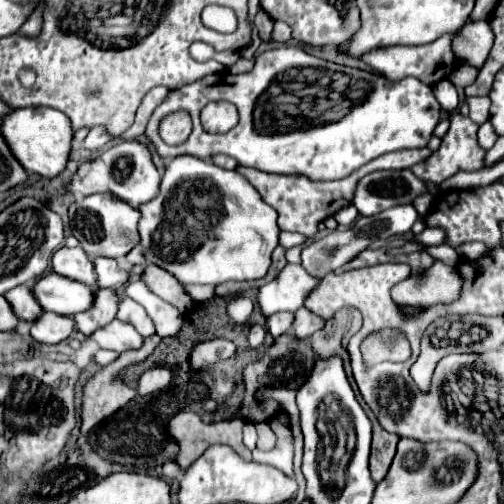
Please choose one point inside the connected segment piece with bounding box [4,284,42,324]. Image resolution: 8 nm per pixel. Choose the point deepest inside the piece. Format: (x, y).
(24, 305)

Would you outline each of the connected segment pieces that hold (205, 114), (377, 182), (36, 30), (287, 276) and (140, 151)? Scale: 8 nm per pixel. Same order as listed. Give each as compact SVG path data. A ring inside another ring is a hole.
M212 102L202 110L202 126L206 132L228 132L238 122L236 106L228 102Z
M384 170L372 172L356 184L352 204L362 216L378 214L390 206L410 204L426 186L410 170Z
M36 10L36 12L22 24L22 28L20 28L18 32L24 34L24 36L38 36L38 34L40 34L40 28L42 28L42 12Z
M286 264L280 274L258 290L258 306L264 316L276 312L294 312L304 306L304 298L318 284L300 264Z
M120 140L108 150L100 152L92 162L82 162L78 170L72 174L72 180L64 186L66 192L74 196L88 196L96 192L112 192L120 200L138 208L140 204L152 200L158 194L160 174L152 162L150 148L138 140Z

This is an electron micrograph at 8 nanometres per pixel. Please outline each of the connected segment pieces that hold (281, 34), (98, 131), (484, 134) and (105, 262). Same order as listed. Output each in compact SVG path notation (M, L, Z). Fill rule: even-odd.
M274 22L274 32L272 32L274 42L284 44L284 42L290 40L290 34L292 34L292 30L290 30L290 26L286 22Z
M92 128L88 132L88 136L84 138L84 148L86 150L100 150L104 148L112 138L108 136L108 132L104 128Z
M486 121L486 123L479 127L477 137L480 146L482 146L484 150L490 150L490 148L494 146L494 142L496 142L498 135L495 133L490 121Z
M94 258L94 270L96 270L96 276L98 276L98 286L102 288L120 288L128 282L128 276L130 272L128 270L122 270L116 260L112 258Z

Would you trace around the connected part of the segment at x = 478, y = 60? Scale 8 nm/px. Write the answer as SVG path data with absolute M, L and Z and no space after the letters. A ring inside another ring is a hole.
M486 20L468 22L458 36L452 38L452 50L460 64L482 66L492 48L492 30Z

